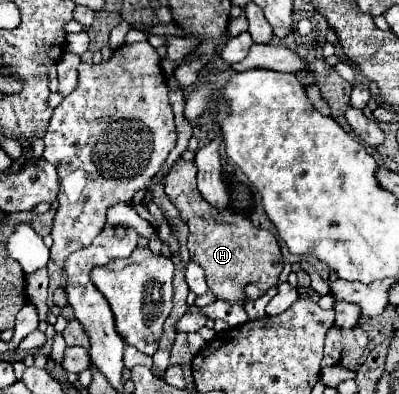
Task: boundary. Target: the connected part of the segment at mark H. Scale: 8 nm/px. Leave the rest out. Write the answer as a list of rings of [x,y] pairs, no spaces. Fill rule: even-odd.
[[[180,159],[166,175],[166,195],[178,207],[182,219],[190,227],[188,249],[192,259],[206,271],[208,289],[224,301],[246,303],[242,291],[248,283],[260,289],[270,289],[278,285],[278,275],[282,271],[282,253],[276,237],[270,231],[256,229],[250,219],[234,211],[216,211],[210,203],[202,199],[196,189],[196,165],[194,161]]]

